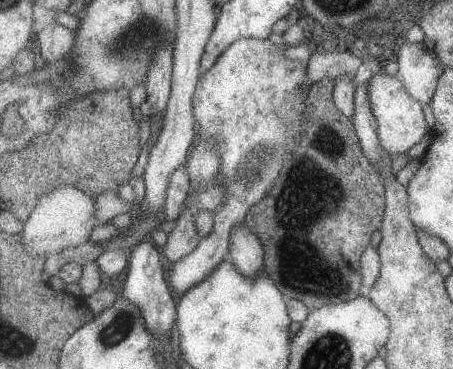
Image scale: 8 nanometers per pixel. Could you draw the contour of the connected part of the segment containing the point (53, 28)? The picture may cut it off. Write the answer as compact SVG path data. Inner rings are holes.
M51 20L38 35L40 56L46 66L61 61L75 45L74 30Z

